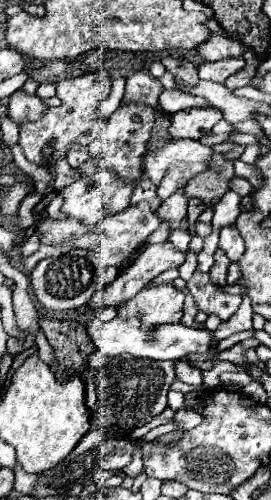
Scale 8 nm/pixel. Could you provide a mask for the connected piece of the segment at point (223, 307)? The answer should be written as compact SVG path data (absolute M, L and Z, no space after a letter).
M194 272L194 276L188 280L188 290L196 300L196 306L200 312L216 314L222 322L226 322L235 311L239 309L242 302L240 295L224 294L214 286L208 278L208 274Z

